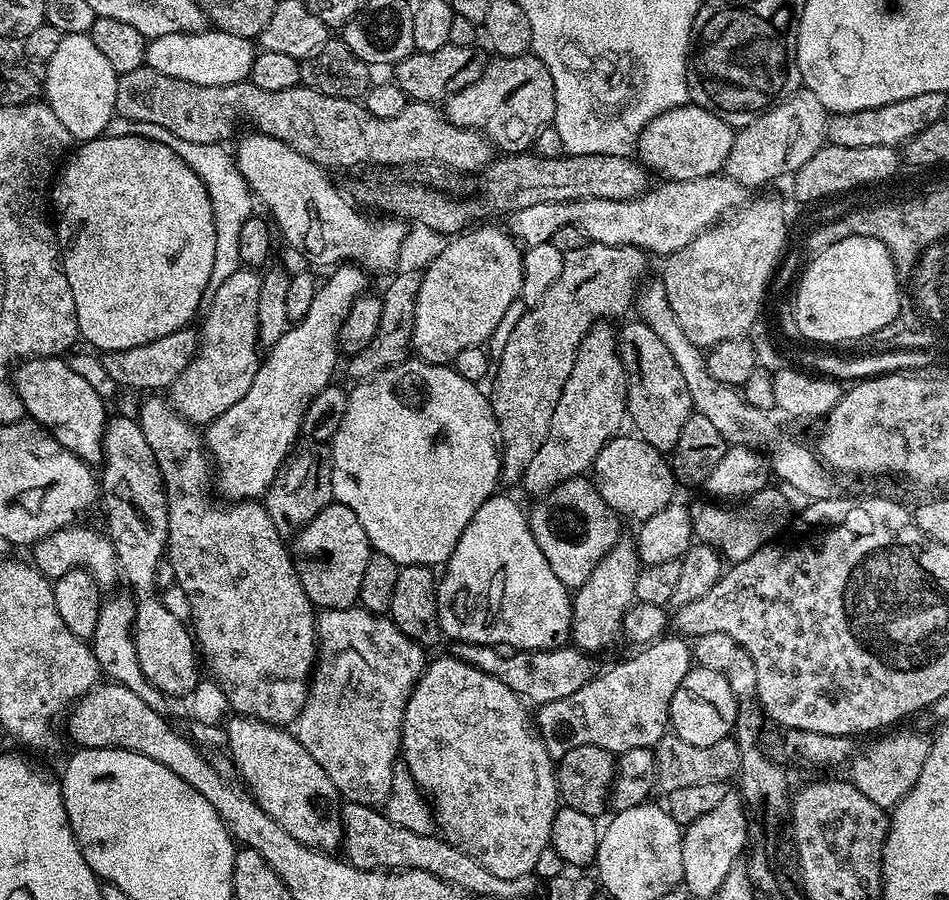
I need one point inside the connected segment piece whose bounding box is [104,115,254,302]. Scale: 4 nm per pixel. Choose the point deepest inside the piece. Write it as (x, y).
(231, 197)

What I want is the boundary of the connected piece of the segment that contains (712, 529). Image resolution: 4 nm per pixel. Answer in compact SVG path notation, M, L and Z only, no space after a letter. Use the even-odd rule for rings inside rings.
M765 486L743 501L741 508L719 508L719 503L708 502L705 508L692 512L692 531L697 541L712 545L725 561L737 564L773 539L788 516L788 504L780 492Z

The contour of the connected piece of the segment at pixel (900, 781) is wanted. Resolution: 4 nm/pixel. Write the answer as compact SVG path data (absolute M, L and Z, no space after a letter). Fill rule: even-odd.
M903 728L872 738L877 740L870 741L861 752L859 749L850 761L850 779L854 787L862 790L862 794L866 794L874 806L882 806L885 810L895 808L897 802L912 789L914 782L918 782L918 774L922 774L922 766L926 766L926 758L932 749L929 737Z

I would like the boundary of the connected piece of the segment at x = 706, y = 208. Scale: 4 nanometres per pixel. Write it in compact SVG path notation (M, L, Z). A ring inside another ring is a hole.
M723 174L693 180L669 180L661 185L661 188L649 187L647 192L635 196L633 200L586 198L526 206L517 212L507 213L506 231L521 245L538 246L549 243L554 232L562 226L574 226L591 243L629 244L632 248L643 248L645 253L653 257L667 258L673 252L682 250L682 246L739 208L746 200L740 184Z

